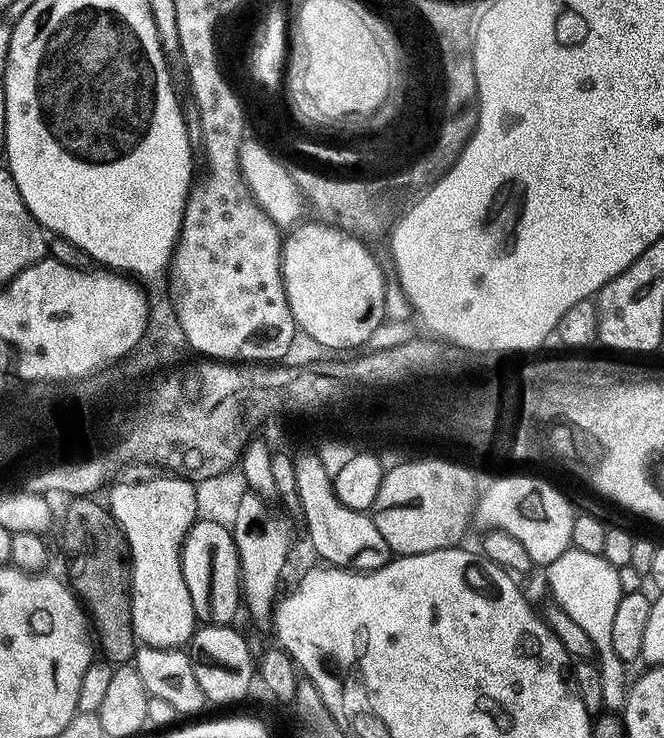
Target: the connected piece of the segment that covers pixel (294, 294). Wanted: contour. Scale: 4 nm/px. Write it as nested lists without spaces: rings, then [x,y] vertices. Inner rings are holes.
[[[297,223],[289,231],[293,232],[283,237],[284,249],[280,269],[284,275],[286,298],[290,302],[297,329],[310,334],[314,341],[321,343],[328,350],[328,266],[332,266],[330,314],[336,314],[336,308],[340,308],[342,316],[344,308],[360,308],[360,312],[364,312],[364,316],[360,316],[360,321],[364,321],[364,324],[369,323],[372,316],[368,316],[368,308],[380,308],[380,296],[388,300],[390,292],[384,285],[384,272],[380,269],[375,254],[367,248],[367,243],[332,223],[304,223]],[[334,284],[344,284],[340,286],[344,290],[336,290],[344,292],[344,296],[334,298]]]

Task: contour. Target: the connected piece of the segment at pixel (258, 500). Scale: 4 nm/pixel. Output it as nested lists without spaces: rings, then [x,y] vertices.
[[[248,490],[238,505],[230,531],[240,559],[239,577],[242,581],[242,600],[246,605],[246,612],[248,608],[254,623],[271,625],[278,603],[278,593],[281,591],[280,575],[284,572],[284,563],[287,562],[288,551],[292,548],[294,532],[284,517],[272,512],[267,506],[264,498]]]

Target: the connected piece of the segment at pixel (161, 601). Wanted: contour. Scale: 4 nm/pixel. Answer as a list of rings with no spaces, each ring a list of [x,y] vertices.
[[[158,474],[153,480],[139,478],[130,484],[114,484],[107,489],[106,507],[120,525],[128,546],[132,570],[132,629],[141,645],[156,648],[183,649],[198,627],[194,602],[190,602],[190,590],[186,590],[186,578],[180,565],[180,550],[192,525],[198,519],[196,507],[196,484],[181,476]]]

